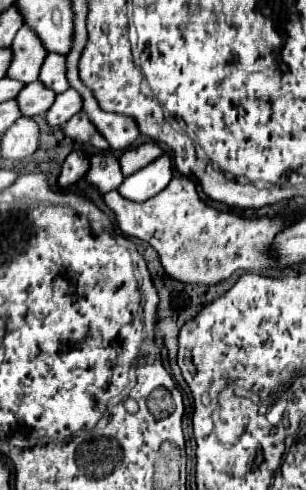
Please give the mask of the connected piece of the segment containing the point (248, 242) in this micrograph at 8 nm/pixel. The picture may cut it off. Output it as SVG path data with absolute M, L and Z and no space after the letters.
M174 177L164 191L144 203L132 203L120 197L118 191L106 193L104 203L116 215L120 231L150 243L158 251L164 271L184 283L218 283L238 269L256 273L276 269L276 265L268 261L266 247L272 237L284 229L284 221L280 217L246 219L233 212L208 207L198 197L196 183L188 177Z

